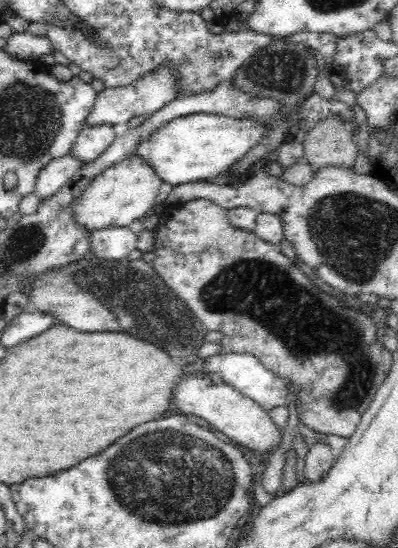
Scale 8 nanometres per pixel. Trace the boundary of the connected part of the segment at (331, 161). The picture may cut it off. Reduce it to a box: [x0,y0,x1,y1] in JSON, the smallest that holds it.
[301,118,359,174]

